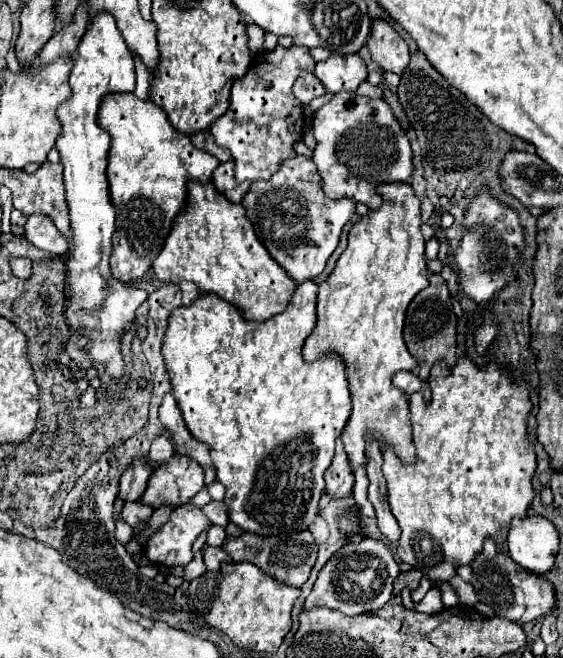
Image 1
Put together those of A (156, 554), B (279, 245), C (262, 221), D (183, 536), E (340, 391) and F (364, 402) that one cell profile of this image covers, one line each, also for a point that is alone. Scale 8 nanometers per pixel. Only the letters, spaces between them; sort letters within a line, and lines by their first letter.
A D
B C
E
F

